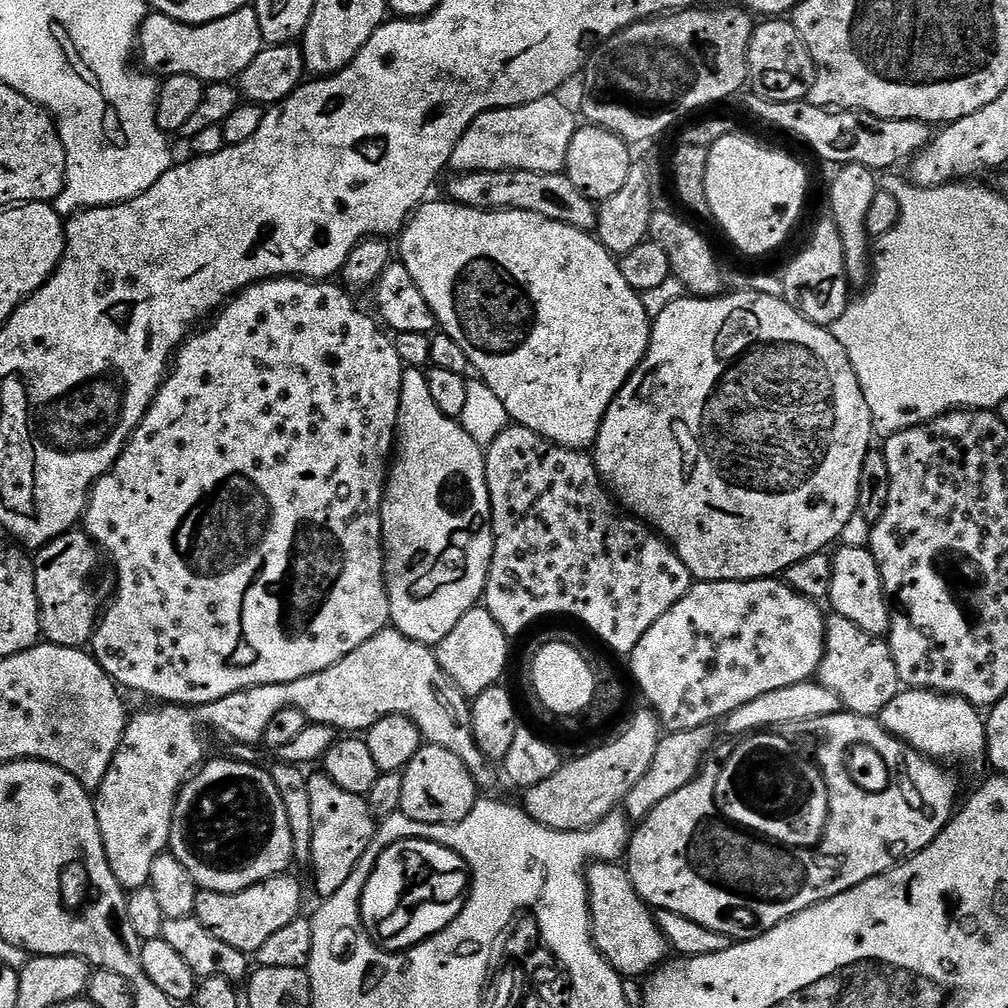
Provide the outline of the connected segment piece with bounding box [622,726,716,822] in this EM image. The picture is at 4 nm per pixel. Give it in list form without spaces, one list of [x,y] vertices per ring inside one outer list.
[[[709,726],[694,730],[678,730],[661,735],[658,750],[654,753],[654,762],[650,762],[650,770],[646,770],[646,774],[642,774],[638,786],[634,786],[634,790],[630,790],[630,794],[622,805],[629,821],[645,820],[650,814],[650,810],[654,810],[654,806],[658,806],[658,802],[670,798],[670,794],[678,794],[678,790],[682,790],[682,786],[689,784],[700,773],[701,768],[709,759],[708,751],[711,750],[712,743],[716,740],[714,729],[715,727]]]

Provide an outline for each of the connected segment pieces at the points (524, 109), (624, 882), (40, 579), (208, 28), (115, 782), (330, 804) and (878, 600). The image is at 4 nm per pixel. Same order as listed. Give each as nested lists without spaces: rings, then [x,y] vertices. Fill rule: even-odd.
[[[553,94],[522,106],[499,108],[482,114],[468,127],[466,134],[462,134],[458,146],[454,146],[451,167],[456,168],[457,173],[493,172],[511,168],[563,173],[578,121],[560,98]]]
[[[596,862],[587,869],[592,941],[606,962],[624,978],[644,978],[665,963],[670,945],[656,924],[653,909],[634,890],[627,867],[620,862]]]
[[[63,532],[35,553],[36,589],[40,603],[40,631],[50,644],[84,648],[116,591],[116,574],[100,545],[87,532]]]
[[[252,6],[205,24],[183,24],[153,11],[140,27],[138,60],[149,73],[160,78],[193,76],[205,82],[232,82],[265,47],[262,26],[258,26],[258,14]]]
[[[152,707],[156,708],[148,708],[137,716],[135,713],[129,719],[122,742],[114,754],[114,762],[110,762],[106,778],[102,778],[99,788],[94,792],[98,830],[102,830],[102,846],[106,846],[106,858],[110,862],[110,870],[114,870],[114,878],[118,878],[125,890],[142,888],[148,884],[154,858],[161,856],[167,849],[172,811],[180,797],[180,789],[206,760],[200,720],[192,713],[195,711],[191,707]]]
[[[317,774],[308,780],[306,806],[314,814],[314,842],[312,843],[312,884],[320,898],[338,894],[346,886],[346,878],[354,874],[354,866],[366,854],[376,836],[377,817],[372,815],[365,797],[342,790],[329,776]]]
[[[837,547],[832,556],[834,578],[830,581],[830,594],[827,603],[832,604],[831,611],[842,618],[850,618],[854,626],[866,630],[866,634],[884,638],[892,621],[892,606],[882,586],[882,574],[878,562],[874,562],[868,548]]]

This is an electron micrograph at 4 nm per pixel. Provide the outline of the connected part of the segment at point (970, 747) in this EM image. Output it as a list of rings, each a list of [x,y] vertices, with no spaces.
[[[910,688],[900,691],[890,706],[880,711],[878,719],[891,736],[929,760],[949,765],[965,764],[968,768],[985,767],[988,754],[986,720],[981,709],[969,700],[949,696],[946,692],[931,692],[928,688]]]

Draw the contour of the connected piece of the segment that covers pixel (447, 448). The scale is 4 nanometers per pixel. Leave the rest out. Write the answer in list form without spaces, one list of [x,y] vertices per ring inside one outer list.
[[[405,367],[402,374],[402,394],[400,395],[400,409],[398,410],[398,422],[396,423],[396,442],[394,445],[394,459],[390,464],[388,482],[384,485],[384,505],[380,507],[382,518],[382,538],[384,539],[384,585],[388,588],[388,605],[390,606],[391,627],[397,628],[406,638],[414,642],[422,642],[429,646],[435,646],[458,626],[462,614],[466,614],[471,608],[481,603],[484,595],[484,587],[488,581],[488,571],[492,561],[494,550],[494,538],[492,537],[492,507],[490,506],[490,494],[488,493],[488,479],[486,478],[486,466],[484,465],[485,449],[460,425],[459,420],[451,420],[442,410],[438,410],[434,398],[430,395],[430,382],[427,375],[419,368]]]

